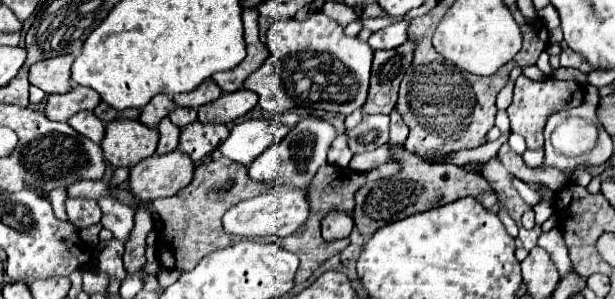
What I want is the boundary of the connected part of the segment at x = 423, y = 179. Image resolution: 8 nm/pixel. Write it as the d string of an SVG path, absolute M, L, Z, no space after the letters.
M400 146L394 148L394 158L402 162L402 170L386 180L370 182L362 186L356 194L356 208L354 208L354 224L360 230L360 234L370 236L380 226L386 226L390 222L408 218L412 214L444 206L448 202L454 202L464 196L474 196L482 202L484 208L496 206L498 198L496 192L490 188L486 178L480 172L470 172L454 164L434 164L426 162L422 156L410 154L402 150Z

